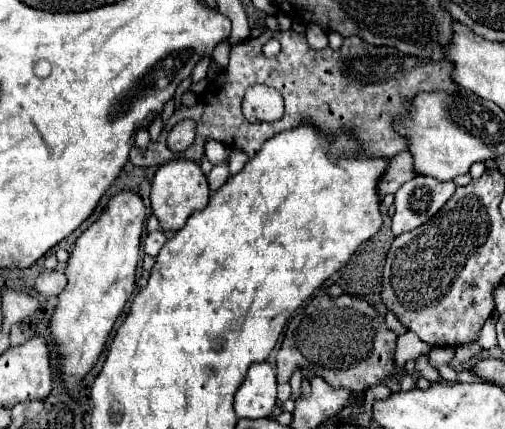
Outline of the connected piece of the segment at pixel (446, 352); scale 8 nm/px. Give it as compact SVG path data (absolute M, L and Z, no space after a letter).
M446 346L446 348L432 348L432 352L428 354L428 362L432 368L438 368L438 366L444 366L444 364L450 364L450 360L454 358L454 350L452 346Z

